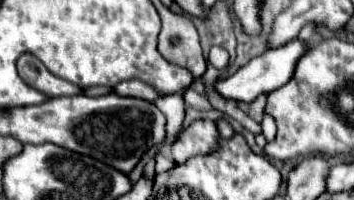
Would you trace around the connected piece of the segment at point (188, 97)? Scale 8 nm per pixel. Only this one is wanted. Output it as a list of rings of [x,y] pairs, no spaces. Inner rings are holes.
[[[188,89],[182,95],[184,102],[187,104],[187,108],[191,108],[196,111],[208,111],[212,108],[210,102],[205,95],[200,95],[197,92]]]

